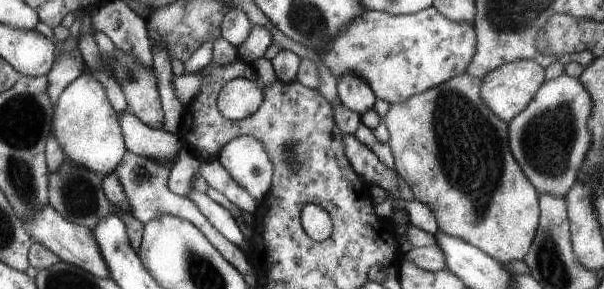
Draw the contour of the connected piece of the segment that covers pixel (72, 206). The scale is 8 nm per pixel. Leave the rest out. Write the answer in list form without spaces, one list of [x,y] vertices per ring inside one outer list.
[[[66,161],[59,166],[59,172],[49,174],[49,205],[55,208],[65,220],[93,230],[105,216],[112,213],[112,206],[105,196],[103,178],[87,168],[81,168]]]

